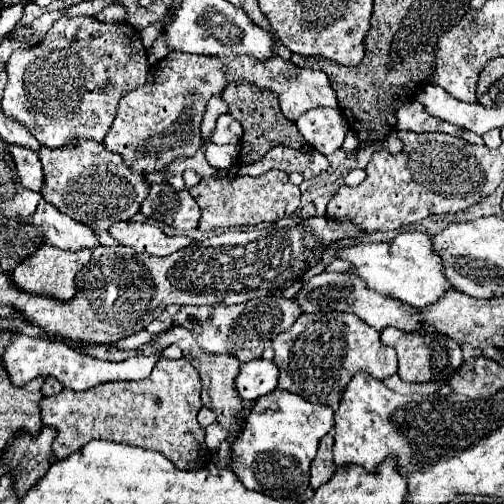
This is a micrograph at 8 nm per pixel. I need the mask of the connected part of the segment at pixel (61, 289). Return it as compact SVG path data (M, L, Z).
M42 245L32 257L22 261L10 275L12 283L30 293L30 295L46 295L46 297L56 297L58 301L68 301L74 299L76 287L74 287L74 277L76 273L90 261L90 249L82 249L76 253L52 247L52 245Z

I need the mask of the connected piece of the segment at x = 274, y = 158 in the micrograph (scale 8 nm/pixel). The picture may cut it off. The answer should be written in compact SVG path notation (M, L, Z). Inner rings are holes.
M286 146L272 148L260 161L250 165L242 165L236 169L238 175L252 175L258 177L271 169L286 171L286 173L300 173L304 179L312 179L330 167L328 159L318 151L294 149Z

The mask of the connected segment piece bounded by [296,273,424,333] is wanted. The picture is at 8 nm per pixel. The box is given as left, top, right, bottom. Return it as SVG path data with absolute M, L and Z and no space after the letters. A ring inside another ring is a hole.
M320 273L312 277L312 287L302 287L296 295L296 301L300 303L304 313L318 313L318 311L342 311L342 313L354 313L364 323L374 327L376 331L382 331L384 327L396 327L406 333L420 333L424 327L422 315L408 307L408 303L400 303L400 299L392 299L390 295L380 295L378 291L372 291L366 287L366 283L352 273Z

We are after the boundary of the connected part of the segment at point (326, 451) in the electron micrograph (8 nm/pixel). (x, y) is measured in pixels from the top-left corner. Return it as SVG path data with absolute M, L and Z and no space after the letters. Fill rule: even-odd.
M326 435L320 441L318 455L316 455L316 459L312 461L312 467L310 467L310 487L312 489L316 489L322 483L330 481L330 477L336 471L334 461L332 461L332 445L334 445L334 437L332 435Z

